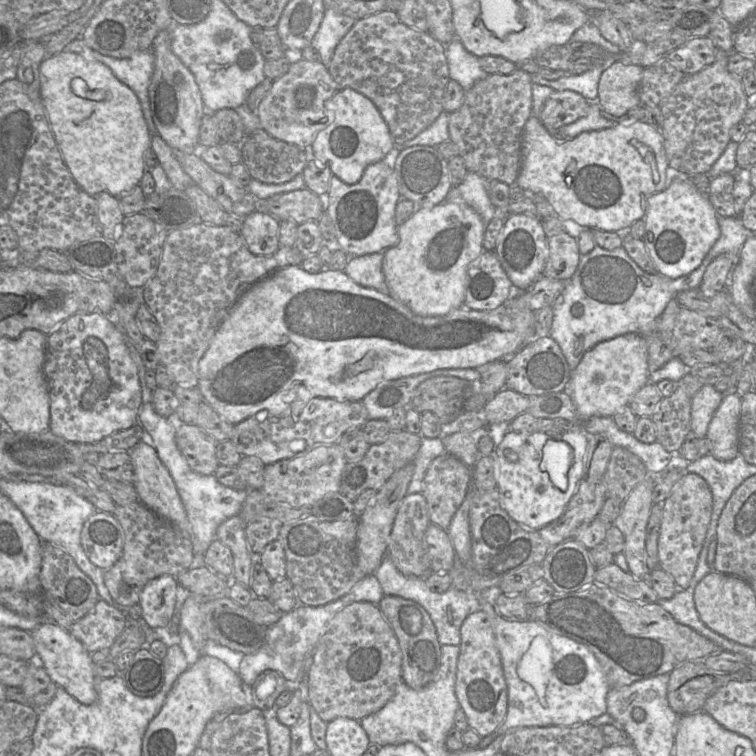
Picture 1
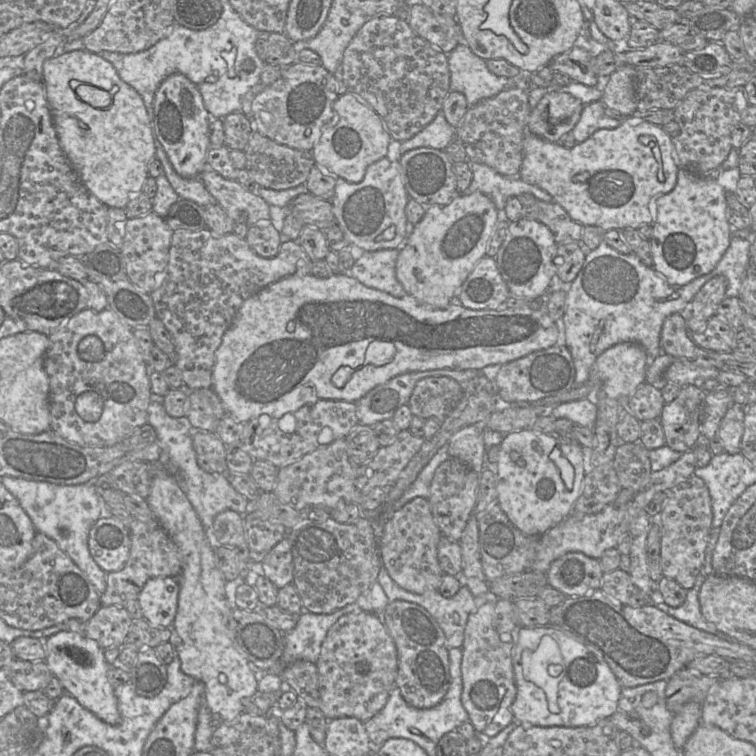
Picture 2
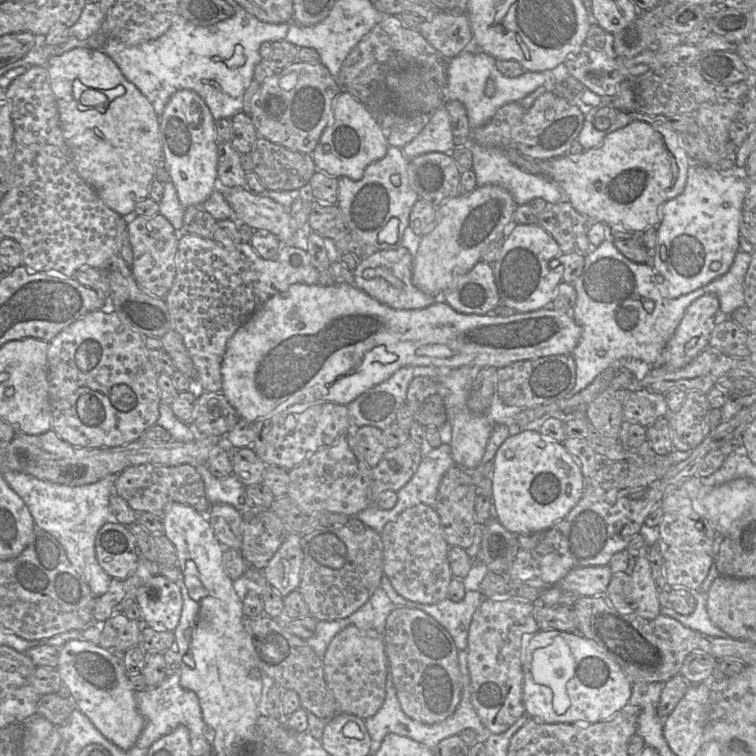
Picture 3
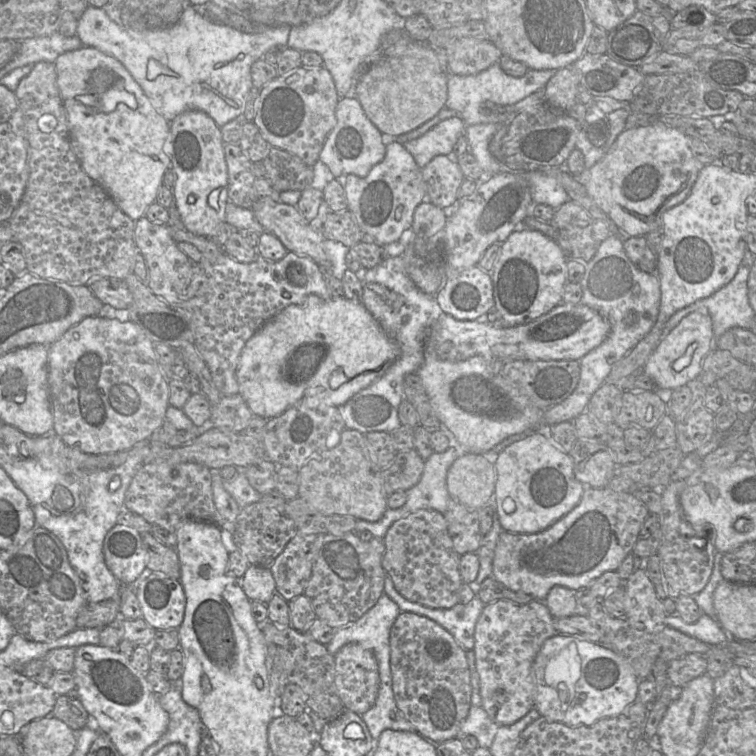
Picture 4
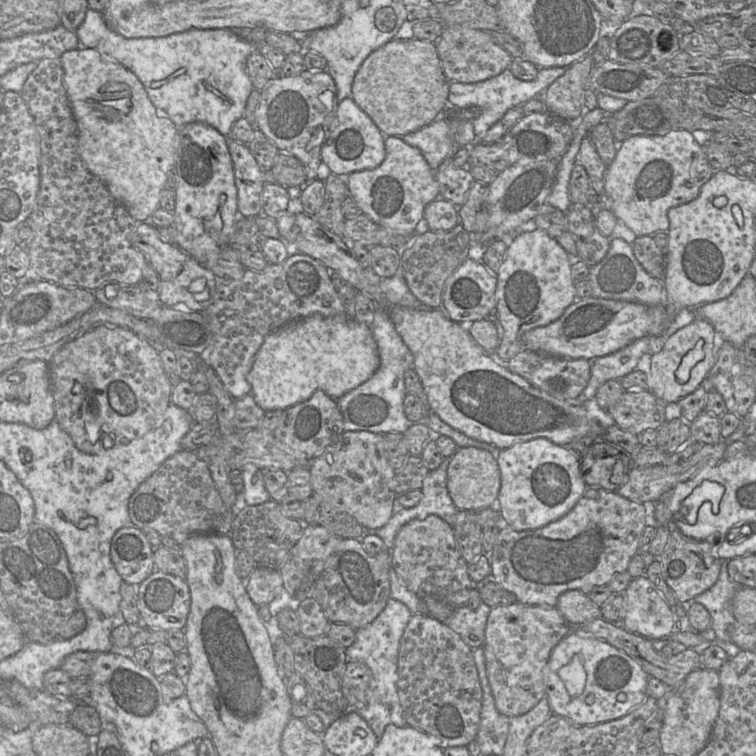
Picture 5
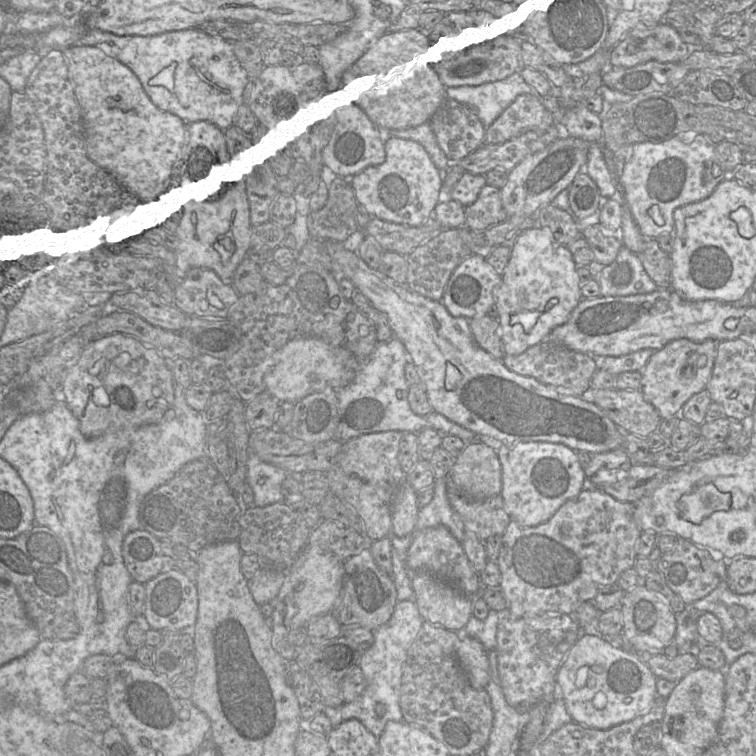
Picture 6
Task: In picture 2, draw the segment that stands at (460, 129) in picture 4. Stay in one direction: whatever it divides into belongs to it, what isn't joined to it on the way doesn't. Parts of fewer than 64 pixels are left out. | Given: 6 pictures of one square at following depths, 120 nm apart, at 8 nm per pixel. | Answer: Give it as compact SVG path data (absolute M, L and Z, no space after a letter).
M440 110L423 130L401 142L400 153L402 155L409 150L420 147L445 150L455 140L457 140L455 128L448 123L443 111Z

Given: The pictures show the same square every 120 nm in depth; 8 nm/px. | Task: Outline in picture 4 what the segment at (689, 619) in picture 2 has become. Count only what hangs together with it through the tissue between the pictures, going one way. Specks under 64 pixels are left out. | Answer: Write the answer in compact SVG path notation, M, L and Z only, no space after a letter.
M705 613L695 623L690 624L684 622L677 614L667 615L665 625L710 645L721 645L731 638L717 620Z

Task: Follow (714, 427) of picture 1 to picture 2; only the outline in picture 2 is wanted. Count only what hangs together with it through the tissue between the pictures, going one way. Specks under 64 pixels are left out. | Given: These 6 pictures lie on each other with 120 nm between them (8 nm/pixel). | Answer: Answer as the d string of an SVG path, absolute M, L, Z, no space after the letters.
M733 403L720 422L718 436L726 453L737 454L741 451L745 410L745 405Z

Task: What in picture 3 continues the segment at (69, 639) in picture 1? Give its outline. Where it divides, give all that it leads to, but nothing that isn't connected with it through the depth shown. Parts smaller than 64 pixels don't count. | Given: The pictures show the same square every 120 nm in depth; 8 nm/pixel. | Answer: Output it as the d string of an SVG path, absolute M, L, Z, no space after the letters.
M73 639L60 648L56 670L70 690L75 706L108 740L123 750L131 749L142 732L144 719L137 709L136 691L123 660L100 645L85 639Z

